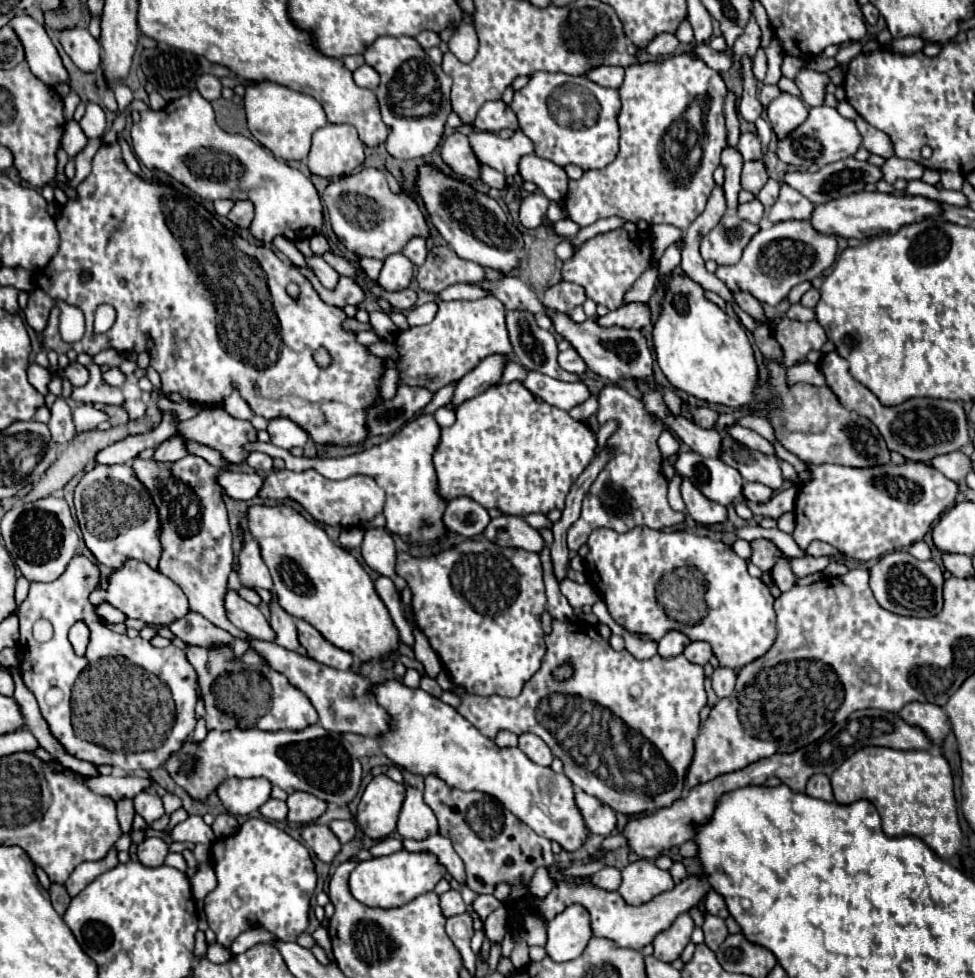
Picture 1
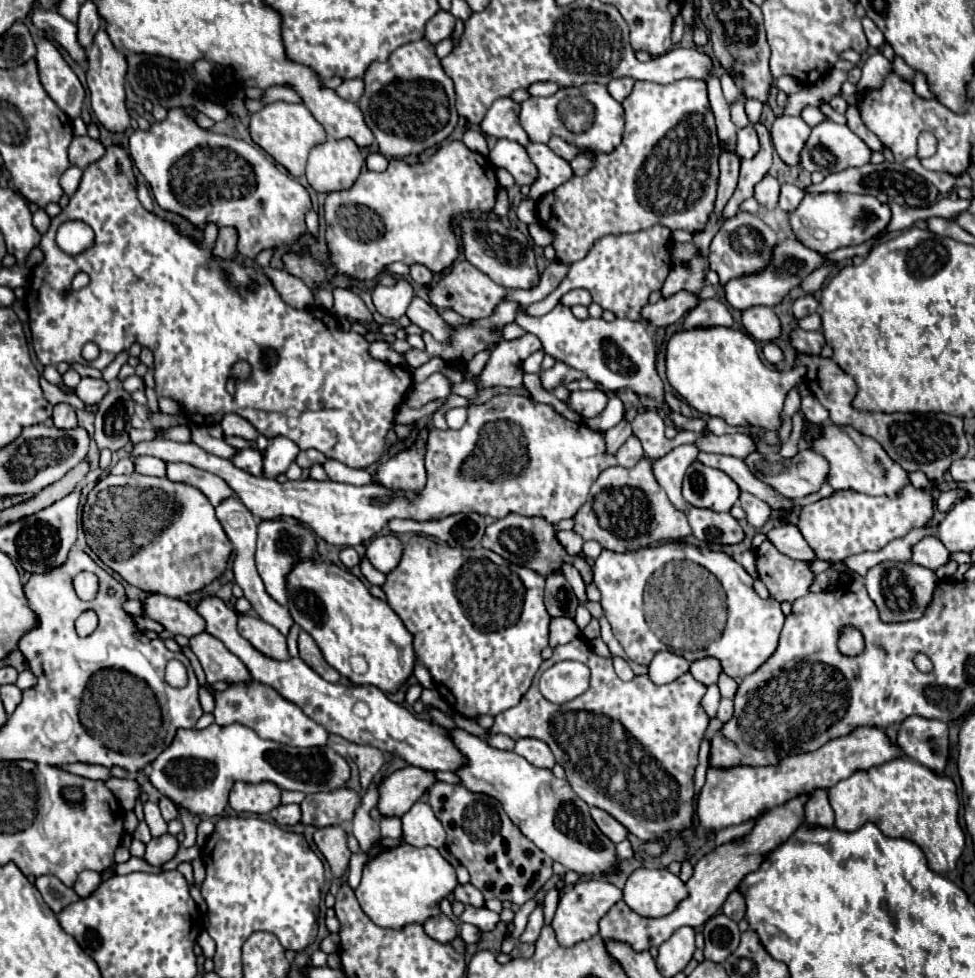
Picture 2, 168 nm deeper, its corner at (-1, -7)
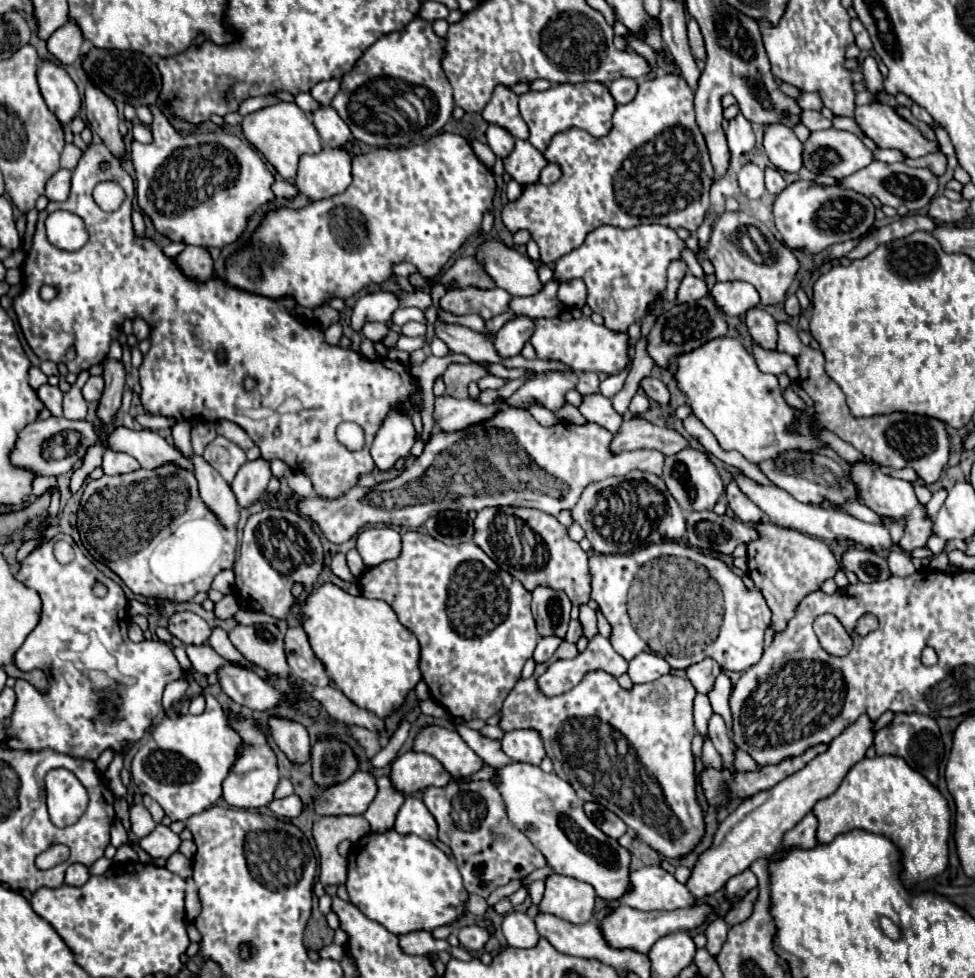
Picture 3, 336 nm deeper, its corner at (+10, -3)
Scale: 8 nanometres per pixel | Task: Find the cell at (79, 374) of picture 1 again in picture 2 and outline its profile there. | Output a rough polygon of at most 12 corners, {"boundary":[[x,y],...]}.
{"boundary":[[81,379],[75,387],[85,405],[99,405],[109,385],[103,379]]}

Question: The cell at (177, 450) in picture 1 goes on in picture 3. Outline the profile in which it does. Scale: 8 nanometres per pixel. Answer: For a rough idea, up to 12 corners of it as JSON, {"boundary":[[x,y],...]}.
{"boundary":[[106,449],[102,469],[122,475],[140,469],[128,453]]}

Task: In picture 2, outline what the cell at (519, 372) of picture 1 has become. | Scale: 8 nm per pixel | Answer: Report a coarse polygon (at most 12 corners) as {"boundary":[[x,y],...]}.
{"boundary":[[535,351],[523,361],[525,373],[539,373],[543,351]]}

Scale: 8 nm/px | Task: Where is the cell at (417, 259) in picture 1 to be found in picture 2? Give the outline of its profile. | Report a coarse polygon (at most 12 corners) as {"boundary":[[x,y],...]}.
{"boundary":[[411,265],[411,279],[429,285],[435,275],[423,265]]}

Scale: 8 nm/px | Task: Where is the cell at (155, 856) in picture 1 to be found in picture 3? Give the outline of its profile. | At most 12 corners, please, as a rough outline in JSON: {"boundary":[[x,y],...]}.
{"boundary":[[170,827],[156,829],[140,839],[150,857],[168,859],[180,845]]}

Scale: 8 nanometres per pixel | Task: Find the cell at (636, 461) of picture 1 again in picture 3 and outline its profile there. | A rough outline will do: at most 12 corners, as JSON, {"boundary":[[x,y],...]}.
{"boundary":[[664,481],[590,483],[572,509],[596,553],[686,533]]}

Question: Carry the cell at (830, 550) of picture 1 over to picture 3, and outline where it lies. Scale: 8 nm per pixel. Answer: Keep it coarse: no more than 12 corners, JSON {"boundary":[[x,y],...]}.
{"boundary":[[714,511],[686,515],[692,547],[730,555],[758,531]]}

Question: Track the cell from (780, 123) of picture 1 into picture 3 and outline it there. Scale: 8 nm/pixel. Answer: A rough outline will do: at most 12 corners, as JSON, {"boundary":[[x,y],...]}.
{"boundary":[[784,123],[764,127],[768,159],[782,171],[802,167],[802,143]]}

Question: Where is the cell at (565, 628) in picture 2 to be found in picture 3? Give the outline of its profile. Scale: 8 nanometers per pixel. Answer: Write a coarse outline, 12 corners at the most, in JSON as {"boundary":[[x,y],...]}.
{"boundary":[[542,637],[536,645],[536,663],[548,661],[562,639]]}

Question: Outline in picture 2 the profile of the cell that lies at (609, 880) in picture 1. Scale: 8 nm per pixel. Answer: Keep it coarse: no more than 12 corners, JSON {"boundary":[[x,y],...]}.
{"boundary":[[603,879],[565,889],[553,917],[561,945],[599,933],[623,893]]}

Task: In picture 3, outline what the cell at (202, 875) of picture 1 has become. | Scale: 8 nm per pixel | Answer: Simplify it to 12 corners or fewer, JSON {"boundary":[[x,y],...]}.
{"boundary":[[180,851],[168,859],[166,869],[182,879],[192,876],[193,863]]}

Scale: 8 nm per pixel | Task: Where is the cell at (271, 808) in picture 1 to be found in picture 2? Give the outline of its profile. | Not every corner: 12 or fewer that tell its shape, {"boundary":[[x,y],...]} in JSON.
{"boundary":[[279,805],[271,817],[279,825],[301,821],[299,805]]}

